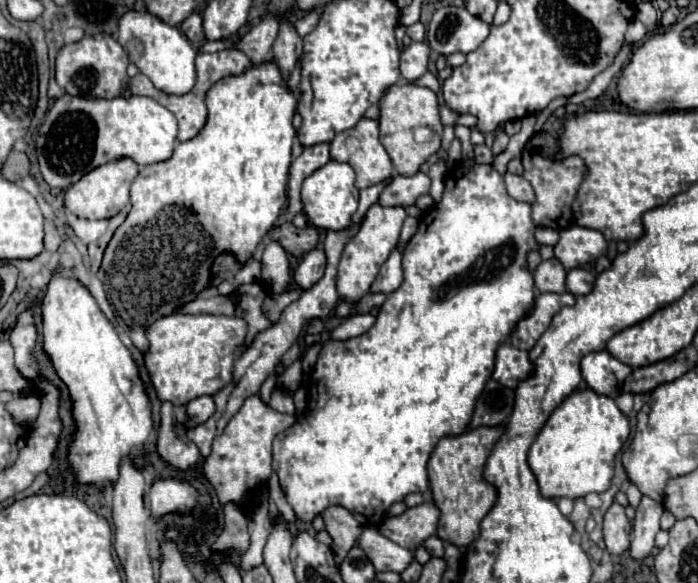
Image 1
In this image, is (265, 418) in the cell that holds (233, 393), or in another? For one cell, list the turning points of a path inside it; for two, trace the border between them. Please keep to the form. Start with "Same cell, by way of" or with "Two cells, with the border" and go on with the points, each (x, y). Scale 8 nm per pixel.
Two cells, with the border (203, 459), (211, 454), (213, 439), (225, 430), (233, 415), (243, 406), (245, 399), (259, 394)

